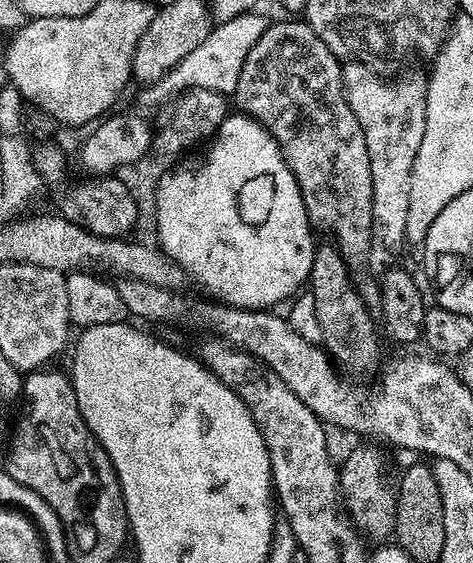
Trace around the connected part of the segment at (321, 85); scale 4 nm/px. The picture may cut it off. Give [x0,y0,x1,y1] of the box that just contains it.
[232,20,372,271]

